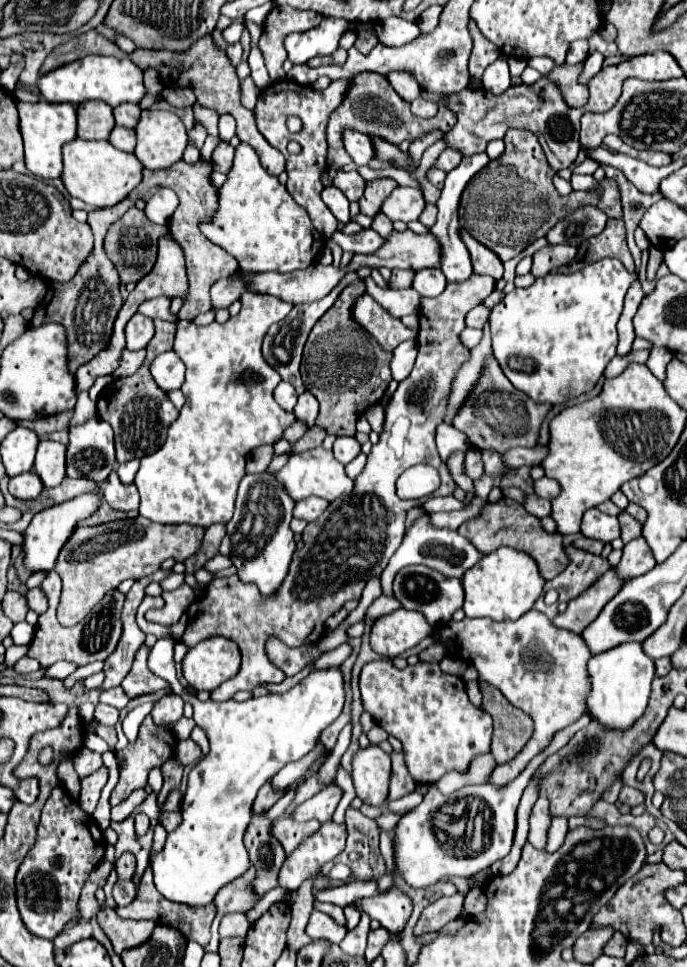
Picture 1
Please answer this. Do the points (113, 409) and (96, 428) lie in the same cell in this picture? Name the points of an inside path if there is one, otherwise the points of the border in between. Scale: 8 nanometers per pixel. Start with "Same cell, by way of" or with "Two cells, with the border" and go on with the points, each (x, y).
Two cells, with the border (97, 416), (103, 418), (103, 420), (106, 420), (112, 426), (113, 432), (115, 433), (115, 454), (117, 462), (119, 464)

